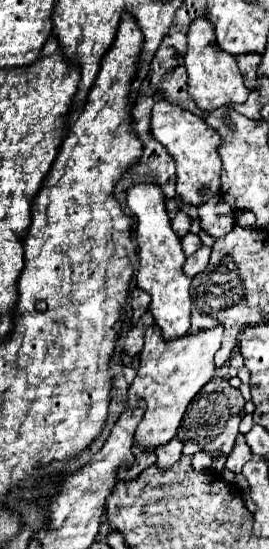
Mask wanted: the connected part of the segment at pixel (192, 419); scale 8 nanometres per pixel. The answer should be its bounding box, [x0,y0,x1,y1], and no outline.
[177,378,245,456]

